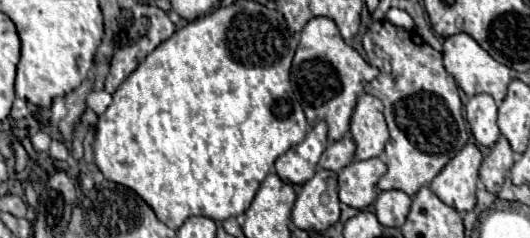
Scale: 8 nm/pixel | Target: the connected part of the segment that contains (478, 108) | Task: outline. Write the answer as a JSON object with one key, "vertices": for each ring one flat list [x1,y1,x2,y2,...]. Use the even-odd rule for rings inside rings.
{"vertices":[[485,93,473,95,465,105,465,111,473,137,485,147,495,145,495,141,499,139,499,127,497,127,497,105,493,97]]}

